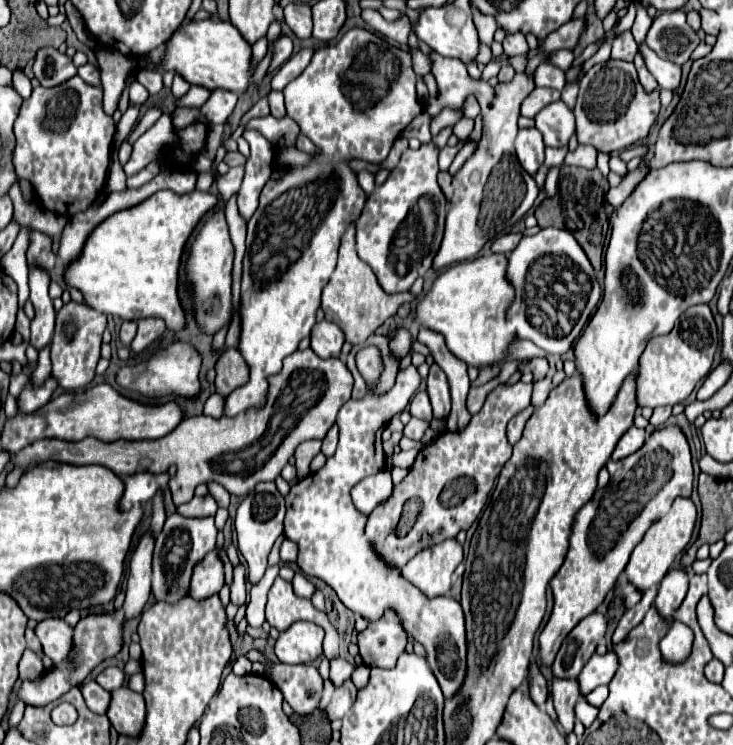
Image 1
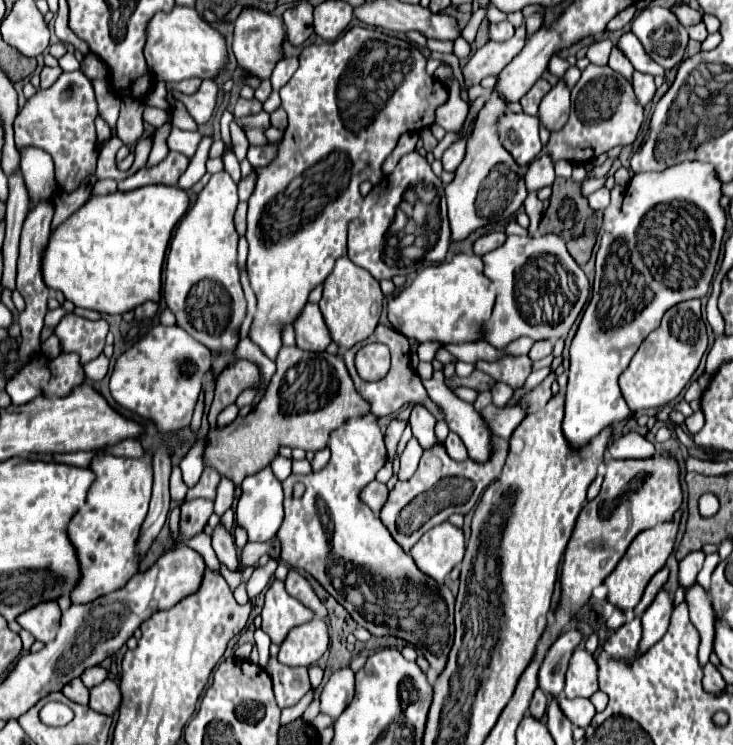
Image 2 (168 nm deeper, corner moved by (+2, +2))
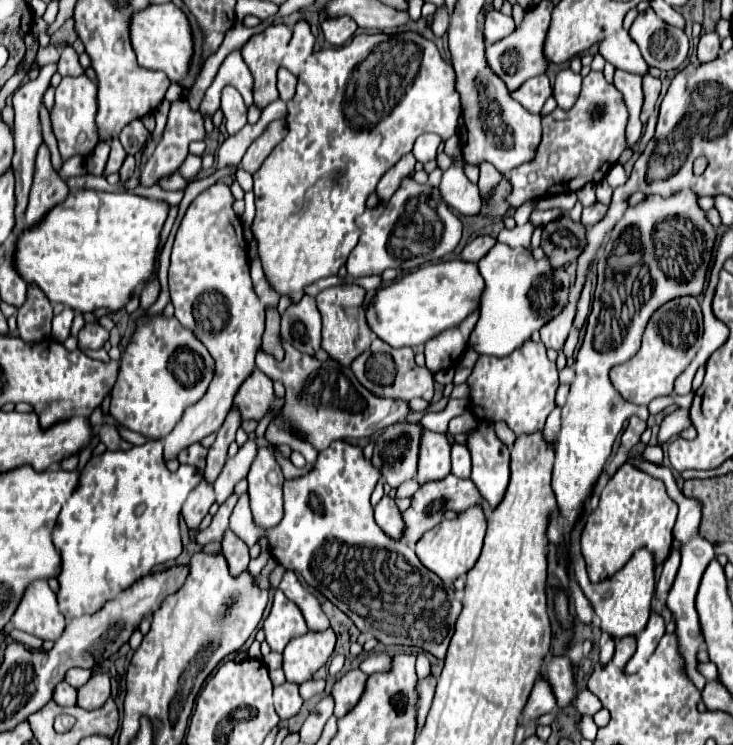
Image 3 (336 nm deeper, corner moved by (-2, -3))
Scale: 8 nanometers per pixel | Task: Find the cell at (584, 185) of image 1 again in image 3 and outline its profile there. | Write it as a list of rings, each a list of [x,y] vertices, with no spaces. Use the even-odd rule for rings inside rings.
[[[562,213],[544,227],[542,249],[552,265],[574,263],[586,249],[586,225],[572,221],[568,213]]]

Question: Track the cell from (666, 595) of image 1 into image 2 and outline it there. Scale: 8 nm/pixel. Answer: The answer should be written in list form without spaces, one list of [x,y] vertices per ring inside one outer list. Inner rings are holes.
[[[662,590],[658,592],[650,608],[642,614],[642,640],[638,644],[636,656],[642,656],[646,648],[656,644],[666,634],[670,624],[670,612],[672,612],[672,598]]]

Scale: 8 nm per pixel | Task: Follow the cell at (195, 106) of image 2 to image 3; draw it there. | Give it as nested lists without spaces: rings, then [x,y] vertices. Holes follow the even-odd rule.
[[[186,99],[174,101],[170,105],[170,115],[168,115],[168,123],[166,123],[164,135],[162,135],[160,143],[156,145],[156,151],[152,153],[152,157],[142,167],[144,171],[140,171],[140,185],[142,187],[152,187],[152,185],[158,185],[160,179],[178,173],[180,165],[188,157],[188,145],[192,141],[202,141],[202,139],[204,139],[204,121],[202,121],[202,115],[190,111]]]

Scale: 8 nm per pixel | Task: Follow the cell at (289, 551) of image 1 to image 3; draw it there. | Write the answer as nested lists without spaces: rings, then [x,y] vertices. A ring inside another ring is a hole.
[[[230,531],[226,533],[226,537],[222,541],[222,553],[224,553],[226,561],[228,561],[232,577],[238,577],[248,569],[250,563],[249,549]]]

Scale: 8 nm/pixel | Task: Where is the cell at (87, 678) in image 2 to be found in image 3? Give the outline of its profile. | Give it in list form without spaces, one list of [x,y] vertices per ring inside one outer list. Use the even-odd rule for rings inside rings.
[[[70,669],[70,673],[66,675],[66,683],[70,683],[72,687],[82,687],[88,683],[88,679],[92,677],[92,669]]]

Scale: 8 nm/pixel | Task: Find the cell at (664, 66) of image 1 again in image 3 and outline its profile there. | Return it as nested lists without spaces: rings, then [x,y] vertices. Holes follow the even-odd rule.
[[[624,29],[606,37],[600,43],[600,55],[606,61],[610,61],[616,69],[624,69],[624,71],[630,71],[636,75],[648,73],[648,65],[646,65],[646,61],[642,61],[638,45],[632,41],[628,31],[624,31]]]

